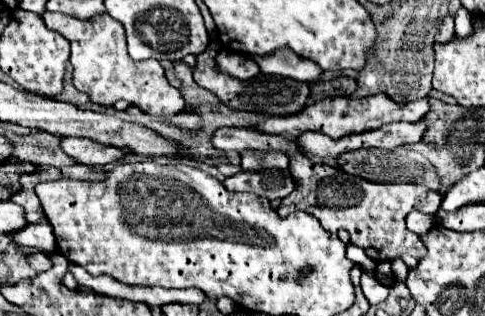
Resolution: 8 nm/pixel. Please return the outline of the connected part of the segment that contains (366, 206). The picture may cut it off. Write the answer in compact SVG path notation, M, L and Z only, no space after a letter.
M220 127L212 135L212 145L222 151L232 149L262 149L262 151L286 151L290 157L288 171L296 179L296 189L282 199L278 207L280 217L288 217L296 211L304 211L320 219L322 227L328 231L346 229L350 233L350 243L364 249L364 253L374 261L394 261L402 255L412 255L422 259L426 255L426 247L422 239L408 231L406 215L412 209L434 215L442 203L442 195L438 191L430 191L422 185L414 183L372 183L362 177L354 177L344 173L342 169L320 165L310 161L306 155L298 153L296 143L280 137L258 133L256 129L236 129L236 127Z

